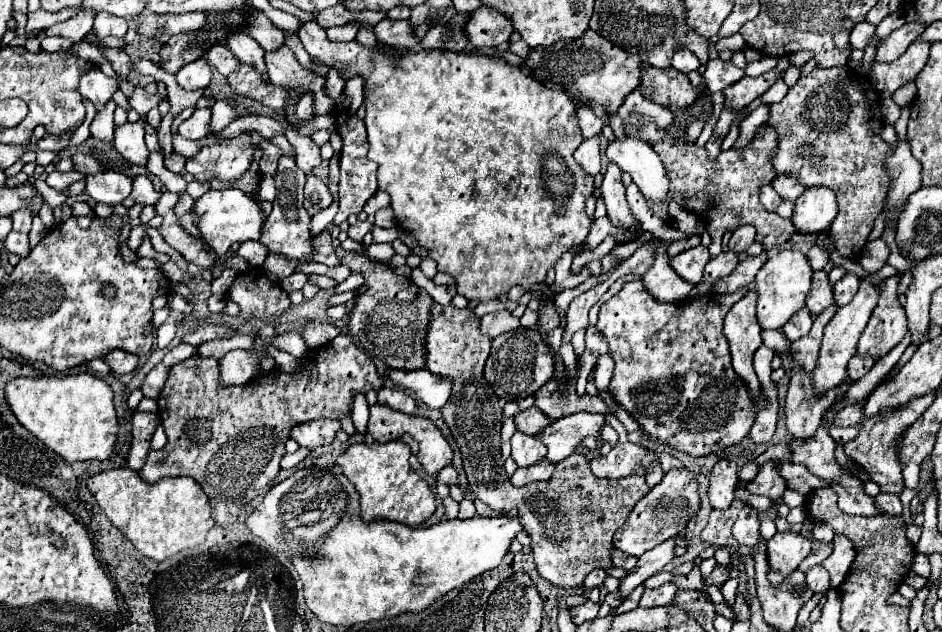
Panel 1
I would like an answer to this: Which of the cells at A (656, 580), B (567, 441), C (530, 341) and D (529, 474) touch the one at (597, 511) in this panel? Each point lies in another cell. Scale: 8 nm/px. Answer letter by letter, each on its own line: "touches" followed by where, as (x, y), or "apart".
A: apart
B: touches (565, 458)
C: touches (486, 379)
D: touches (534, 481)

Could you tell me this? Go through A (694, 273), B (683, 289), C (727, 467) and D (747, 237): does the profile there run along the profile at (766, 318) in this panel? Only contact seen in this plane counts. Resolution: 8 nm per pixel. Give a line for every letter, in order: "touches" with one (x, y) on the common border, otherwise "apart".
A: apart
B: apart
C: apart
D: apart

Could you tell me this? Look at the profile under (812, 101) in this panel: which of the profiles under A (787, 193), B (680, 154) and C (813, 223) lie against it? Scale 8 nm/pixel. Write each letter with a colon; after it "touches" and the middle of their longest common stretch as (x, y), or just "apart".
A: touches (793, 177)
B: touches (776, 147)
C: touches (835, 197)

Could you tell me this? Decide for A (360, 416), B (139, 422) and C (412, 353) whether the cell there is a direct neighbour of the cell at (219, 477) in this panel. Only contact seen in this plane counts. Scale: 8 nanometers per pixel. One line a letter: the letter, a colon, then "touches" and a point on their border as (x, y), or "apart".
A: touches (353, 400)
B: touches (145, 460)
C: touches (358, 346)

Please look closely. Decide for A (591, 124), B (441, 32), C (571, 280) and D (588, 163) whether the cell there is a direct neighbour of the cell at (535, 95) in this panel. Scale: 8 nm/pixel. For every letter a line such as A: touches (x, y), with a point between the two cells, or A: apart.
A: touches (578, 122)
B: touches (442, 48)
C: touches (566, 251)
D: touches (577, 162)

